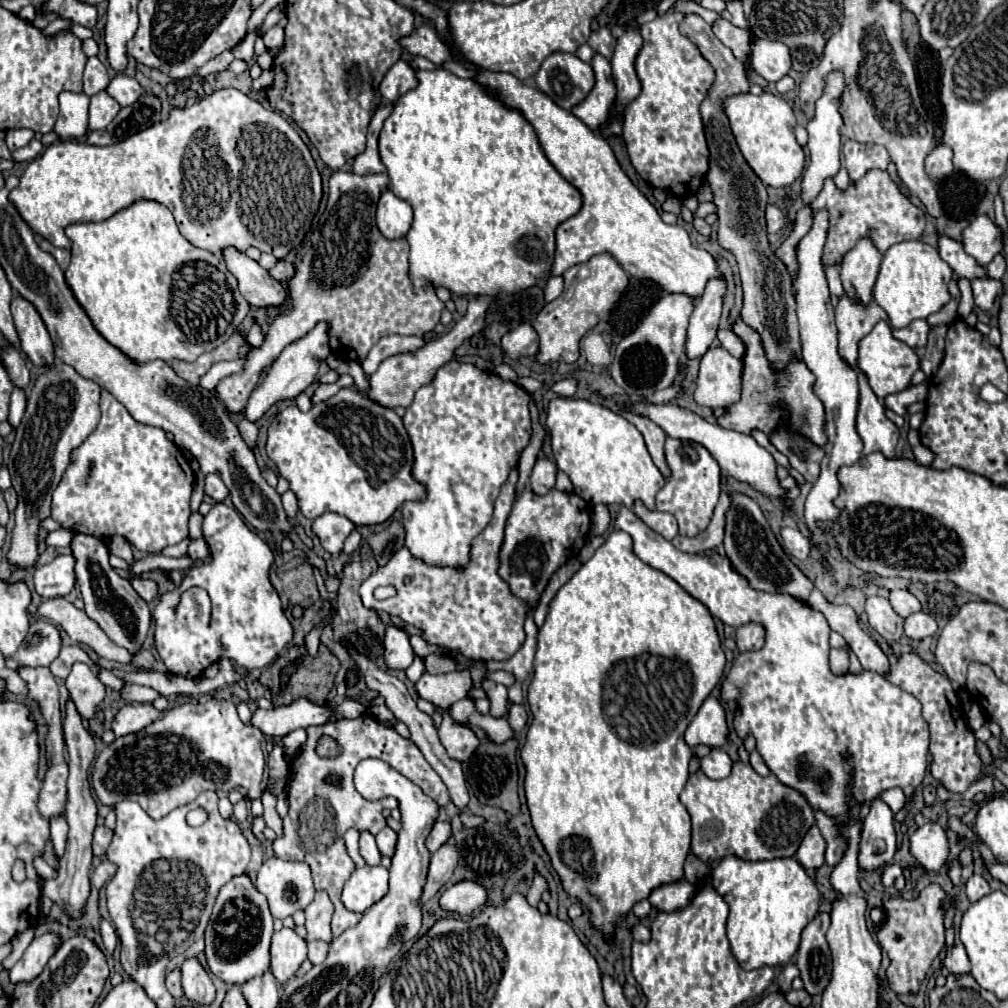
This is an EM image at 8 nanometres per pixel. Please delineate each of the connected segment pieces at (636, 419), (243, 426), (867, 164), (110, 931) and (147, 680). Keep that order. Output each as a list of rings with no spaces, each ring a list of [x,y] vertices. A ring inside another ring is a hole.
[[[622,411],[622,415],[634,423],[638,427],[638,431],[642,433],[644,441],[646,441],[646,447],[648,447],[648,453],[652,455],[652,461],[656,463],[656,467],[662,471],[664,477],[670,477],[670,467],[666,463],[666,457],[664,457],[664,441],[666,441],[666,435],[664,431],[660,431],[660,427],[656,427],[656,423],[652,423],[650,419],[646,417],[640,417],[636,413],[628,413],[628,411]]]
[[[238,417],[238,419],[236,419],[236,425],[238,425],[238,431],[240,431],[242,439],[246,441],[246,445],[248,445],[250,449],[254,449],[254,447],[256,447],[256,437],[258,437],[258,427],[256,427],[256,423],[252,423],[252,421],[244,419],[244,417]]]
[[[846,141],[842,147],[842,155],[844,155],[844,167],[848,169],[852,183],[864,177],[870,169],[886,169],[890,163],[888,151],[880,145],[870,143]]]
[[[106,919],[100,921],[100,935],[102,935],[102,941],[104,941],[106,951],[112,953],[114,947],[116,947],[116,943],[118,943],[118,937],[116,937],[116,931],[114,931],[114,927],[110,925],[110,921],[106,921]]]
[[[114,671],[114,673],[118,677],[122,677],[122,679],[126,679],[126,681],[136,683],[136,685],[152,687],[152,689],[160,691],[164,697],[170,697],[170,695],[192,695],[192,697],[198,697],[200,695],[198,685],[194,685],[194,681],[186,679],[186,677],[168,677],[168,675],[158,673],[158,671],[142,671],[142,673]]]

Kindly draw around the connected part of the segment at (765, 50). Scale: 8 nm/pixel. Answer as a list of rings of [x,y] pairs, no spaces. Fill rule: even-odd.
[[[760,39],[752,43],[752,69],[766,81],[778,81],[792,69],[788,47],[780,41]]]

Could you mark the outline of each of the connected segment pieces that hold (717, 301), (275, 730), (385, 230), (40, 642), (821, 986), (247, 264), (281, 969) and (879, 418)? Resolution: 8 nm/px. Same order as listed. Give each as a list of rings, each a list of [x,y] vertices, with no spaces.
[[[712,279],[704,295],[700,297],[700,301],[694,305],[690,325],[688,325],[688,335],[686,335],[688,359],[700,359],[716,339],[724,295],[726,295],[726,281]]]
[[[298,699],[292,705],[270,711],[256,709],[250,723],[258,727],[266,737],[284,737],[300,727],[324,725],[330,715],[332,709],[328,709],[326,705],[314,705],[308,699]]]
[[[386,189],[382,191],[378,201],[376,223],[386,239],[400,239],[408,233],[412,225],[412,209],[404,199],[396,197],[390,189]]]
[[[34,621],[30,625],[30,631],[22,643],[22,647],[18,649],[18,653],[10,659],[6,659],[6,665],[10,669],[18,669],[22,665],[28,667],[42,667],[42,665],[50,665],[62,647],[62,639],[60,639],[60,631],[54,623],[50,621]]]
[[[818,913],[802,931],[802,941],[796,953],[796,965],[804,989],[814,997],[822,995],[832,977],[832,957],[826,943],[828,913]]]
[[[226,247],[222,251],[222,261],[226,263],[228,271],[236,277],[238,289],[244,299],[254,307],[274,307],[284,305],[284,287],[268,275],[254,259],[236,251],[236,247]]]
[[[294,929],[274,933],[270,945],[270,971],[278,983],[286,983],[306,959],[306,941]]]
[[[860,373],[858,383],[860,383],[860,407],[856,417],[856,429],[860,439],[864,441],[864,455],[880,451],[886,459],[894,459],[898,443],[898,427],[884,415],[884,405],[868,387],[868,379],[864,373]]]

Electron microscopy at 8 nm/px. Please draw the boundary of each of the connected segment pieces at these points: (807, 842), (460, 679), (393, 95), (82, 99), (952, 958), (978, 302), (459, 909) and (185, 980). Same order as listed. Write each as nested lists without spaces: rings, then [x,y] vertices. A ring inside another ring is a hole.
[[[814,825],[806,833],[806,837],[804,837],[804,841],[802,841],[802,845],[794,857],[804,869],[820,869],[824,865],[824,851],[826,851],[824,837],[820,835],[818,827]]]
[[[458,665],[456,671],[452,673],[440,673],[440,675],[424,673],[416,683],[416,691],[420,693],[422,699],[444,709],[454,701],[466,697],[470,687],[472,687],[470,673],[462,665]]]
[[[398,61],[394,67],[390,67],[388,73],[384,75],[380,87],[378,87],[382,99],[384,101],[396,101],[400,95],[414,89],[418,85],[418,79],[414,73],[416,71],[406,61]]]
[[[62,91],[58,95],[60,113],[54,131],[60,139],[80,139],[88,131],[88,103],[90,97],[84,93]]]
[[[956,941],[956,945],[952,949],[948,949],[946,959],[944,959],[944,967],[954,975],[970,973],[970,961],[968,961],[968,955],[966,955],[964,945],[960,941]]]
[[[974,279],[972,281],[972,293],[974,293],[974,305],[982,311],[988,311],[996,299],[996,295],[1000,293],[1002,285],[996,279]]]
[[[460,881],[444,891],[440,897],[440,907],[444,911],[456,911],[462,917],[470,917],[486,905],[488,897],[482,885],[474,881]]]
[[[196,957],[182,965],[182,989],[192,1005],[210,1005],[216,997],[216,987]]]

